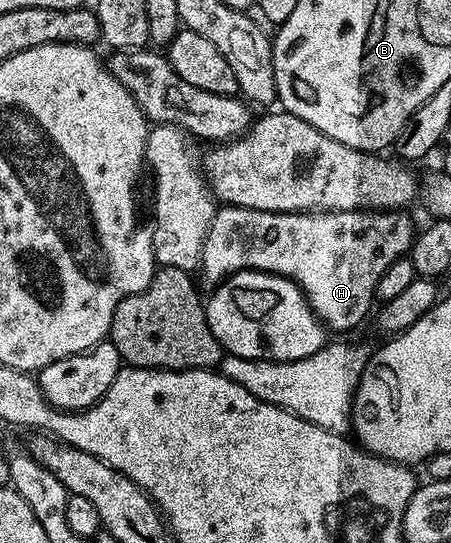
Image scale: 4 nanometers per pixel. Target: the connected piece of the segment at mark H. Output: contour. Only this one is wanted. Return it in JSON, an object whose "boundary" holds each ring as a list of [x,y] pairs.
{"boundary":[[[217,207],[198,265],[199,279],[211,286],[236,272],[269,272],[292,280],[308,299],[308,305],[325,329],[348,332],[369,316],[374,308],[378,278],[395,260],[409,255],[414,239],[412,220],[400,210],[358,212],[267,212],[253,208]]]}

